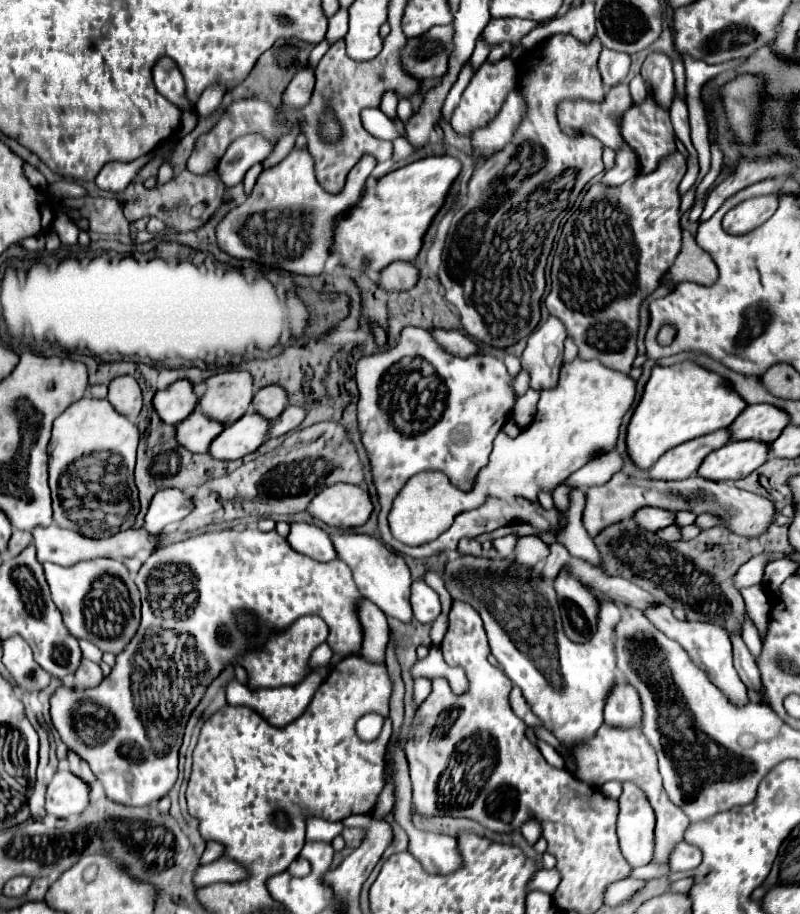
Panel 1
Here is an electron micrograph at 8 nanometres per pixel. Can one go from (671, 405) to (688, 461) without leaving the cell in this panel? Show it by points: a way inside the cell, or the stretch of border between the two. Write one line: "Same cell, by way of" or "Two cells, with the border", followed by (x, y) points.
Two cells, with the border (644, 473), (649, 471), (667, 450), (676, 448), (679, 444), (683, 444), (683, 442), (688, 442), (689, 440), (694, 440), (726, 428)

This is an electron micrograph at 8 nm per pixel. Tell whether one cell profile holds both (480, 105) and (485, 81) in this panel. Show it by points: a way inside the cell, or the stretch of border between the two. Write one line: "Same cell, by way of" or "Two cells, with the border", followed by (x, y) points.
Same cell, by way of (482, 93)

